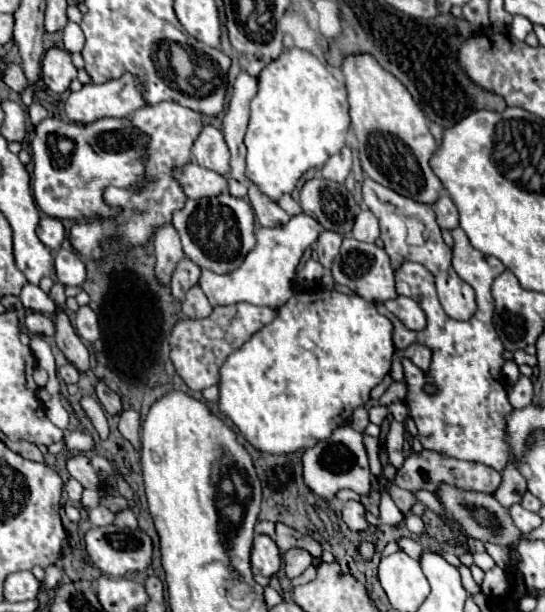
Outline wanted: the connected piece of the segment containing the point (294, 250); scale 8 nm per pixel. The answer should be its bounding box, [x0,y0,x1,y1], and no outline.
[200,213,322,307]

